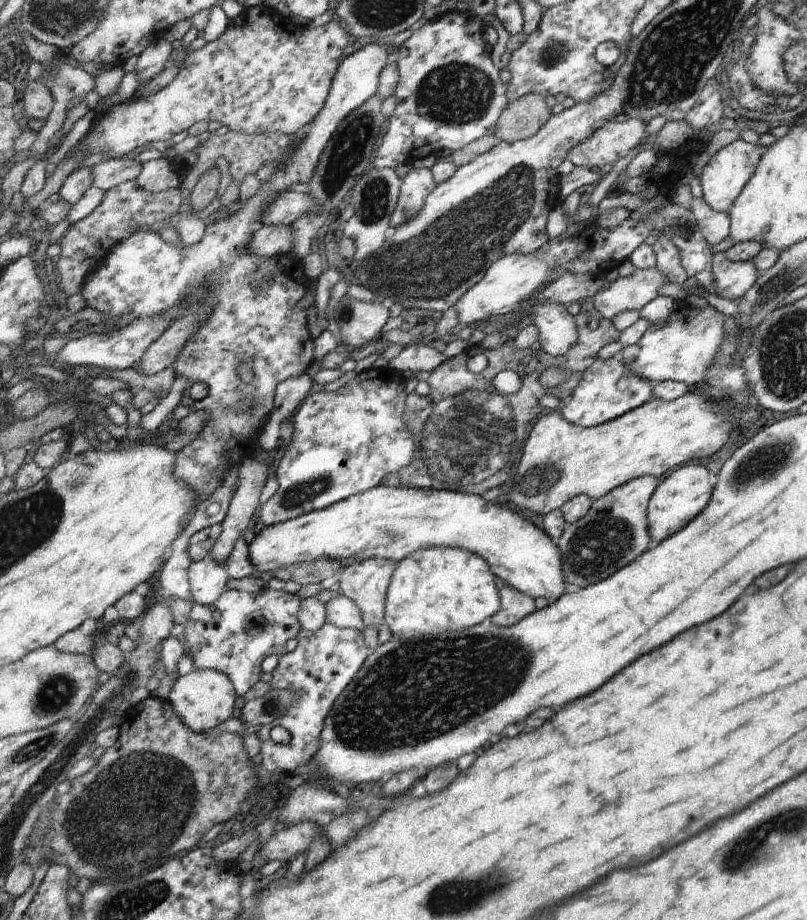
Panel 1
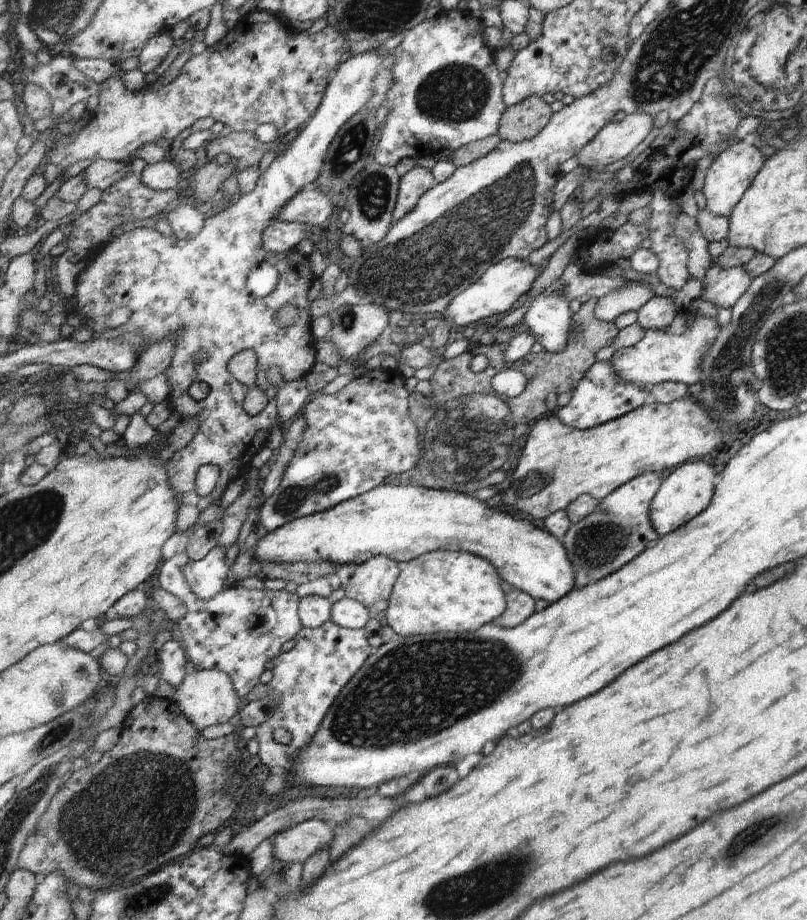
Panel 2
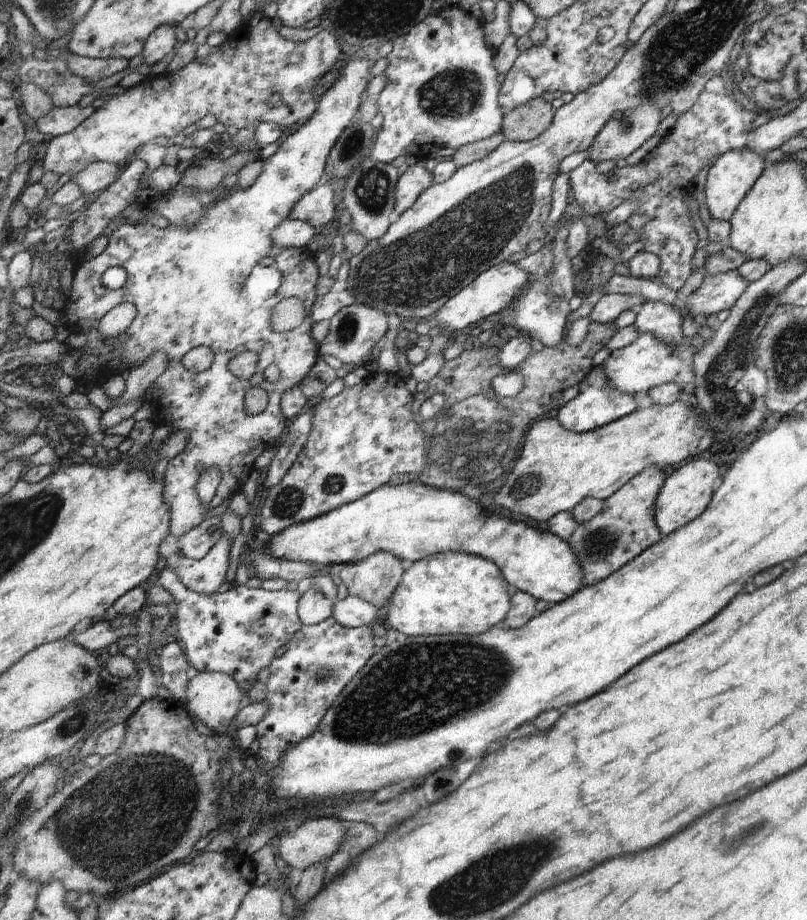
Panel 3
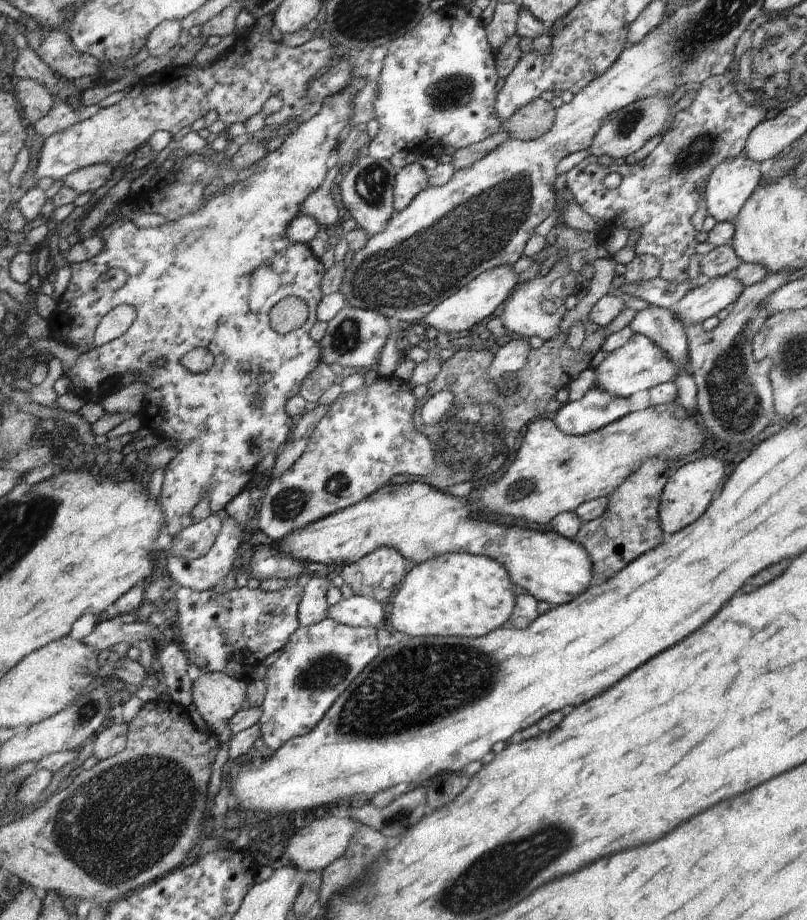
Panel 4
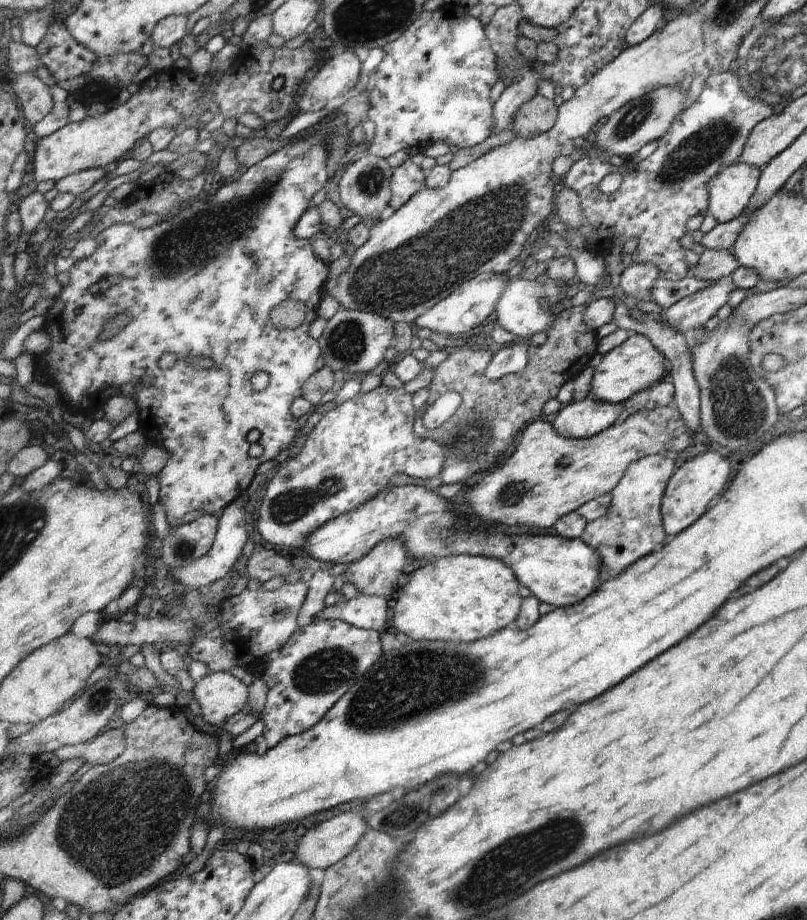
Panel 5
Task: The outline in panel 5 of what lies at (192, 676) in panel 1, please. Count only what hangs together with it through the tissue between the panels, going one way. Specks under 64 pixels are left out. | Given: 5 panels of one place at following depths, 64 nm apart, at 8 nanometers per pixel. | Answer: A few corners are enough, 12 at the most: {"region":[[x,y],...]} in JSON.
{"region":[[229,671],[195,680],[205,722],[222,728],[248,704],[250,690]]}

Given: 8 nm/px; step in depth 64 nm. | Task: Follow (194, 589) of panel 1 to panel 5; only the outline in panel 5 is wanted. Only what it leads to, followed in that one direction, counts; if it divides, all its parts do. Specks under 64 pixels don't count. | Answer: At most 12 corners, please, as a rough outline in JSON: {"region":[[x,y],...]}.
{"region":[[245,510],[219,515],[208,555],[171,572],[180,586],[206,590],[231,572],[247,544]]}

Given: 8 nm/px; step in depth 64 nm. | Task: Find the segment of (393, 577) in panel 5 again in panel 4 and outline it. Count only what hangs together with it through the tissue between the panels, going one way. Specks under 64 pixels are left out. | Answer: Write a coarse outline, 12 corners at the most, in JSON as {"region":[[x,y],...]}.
{"region":[[381,547],[339,574],[355,595],[389,605],[408,573]]}

